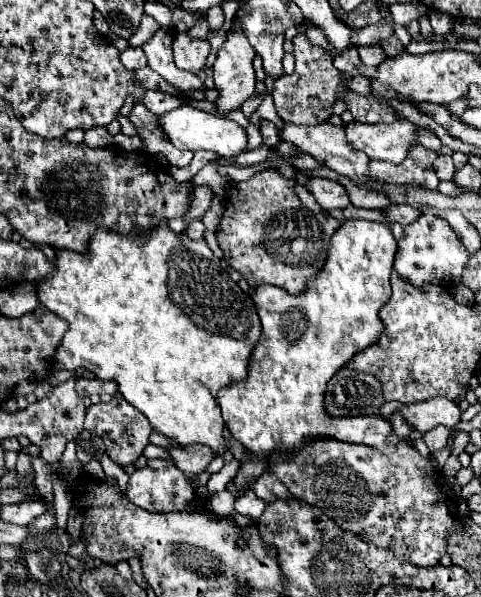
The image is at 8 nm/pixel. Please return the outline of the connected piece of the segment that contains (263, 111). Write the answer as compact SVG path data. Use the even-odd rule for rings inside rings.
M265 88L263 93L265 95L265 98L261 103L261 105L257 108L257 110L251 115L250 121L254 125L259 125L259 121L263 117L269 121L274 122L278 136L281 140L283 140L282 136L280 135L280 129L282 129L283 127L282 120L280 119L280 117L276 112L276 108L271 92L269 91L268 88Z

